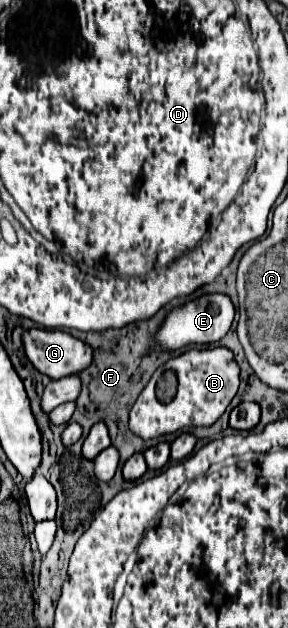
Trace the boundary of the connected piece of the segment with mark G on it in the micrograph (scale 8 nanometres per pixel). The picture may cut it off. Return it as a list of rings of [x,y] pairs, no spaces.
[[[30,329],[24,333],[24,349],[32,365],[50,379],[74,375],[92,365],[92,347],[64,331]]]

